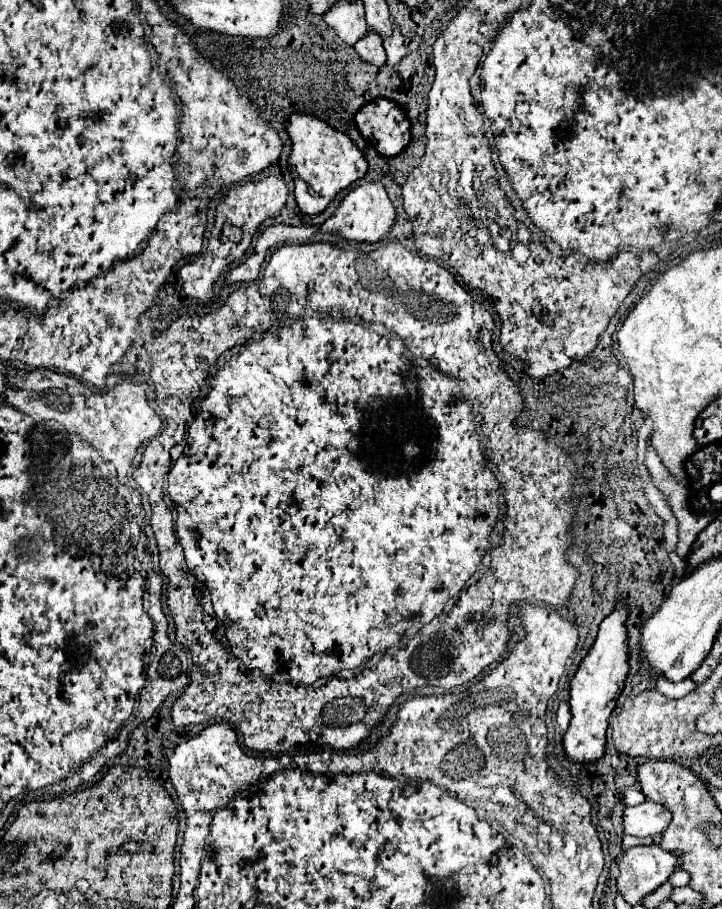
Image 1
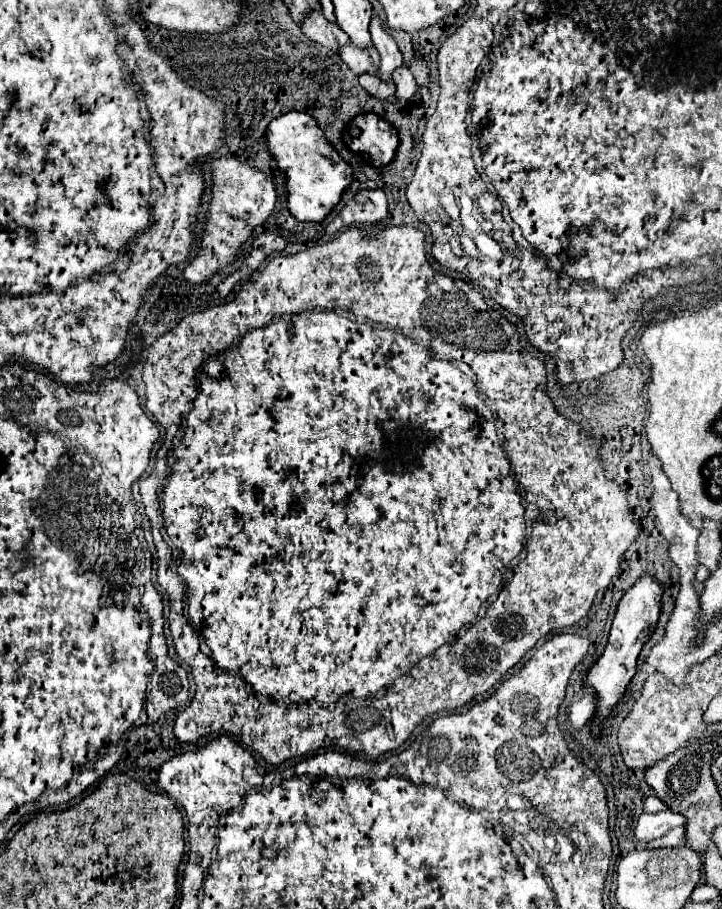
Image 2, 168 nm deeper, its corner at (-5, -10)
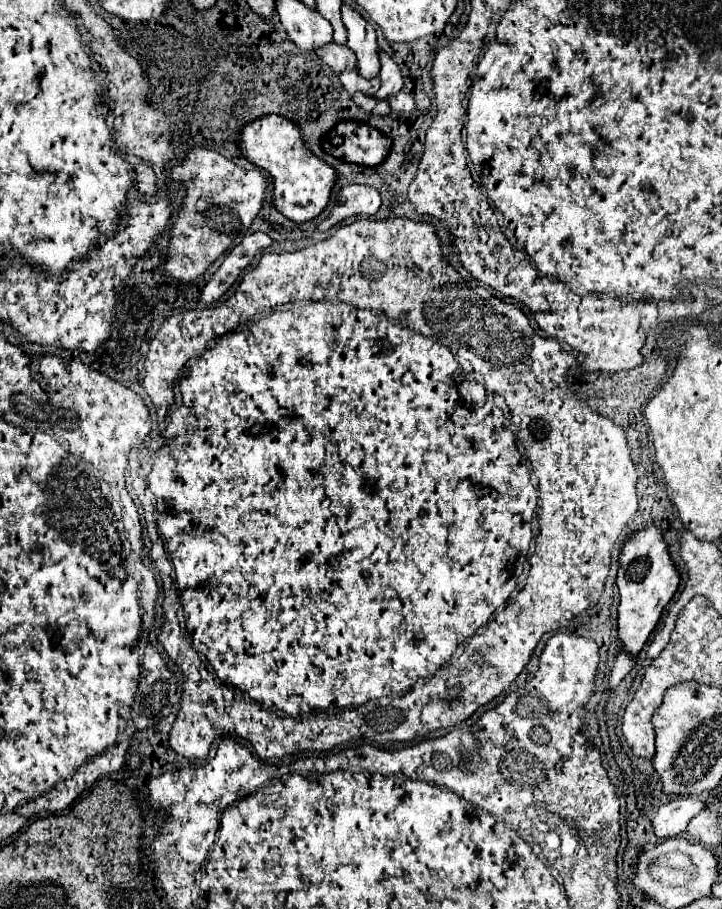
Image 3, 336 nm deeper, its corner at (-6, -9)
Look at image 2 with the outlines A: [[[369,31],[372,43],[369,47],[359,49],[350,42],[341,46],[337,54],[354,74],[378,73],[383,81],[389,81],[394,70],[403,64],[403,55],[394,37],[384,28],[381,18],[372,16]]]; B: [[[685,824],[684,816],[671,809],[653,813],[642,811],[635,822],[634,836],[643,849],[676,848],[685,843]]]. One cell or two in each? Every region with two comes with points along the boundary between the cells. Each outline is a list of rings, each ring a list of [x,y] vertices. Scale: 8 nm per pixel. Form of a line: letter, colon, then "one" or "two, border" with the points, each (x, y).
A: two, border (372, 43), (380, 60), (377, 72)
B: two, border (684, 827), (674, 827), (663, 835), (640, 844)

